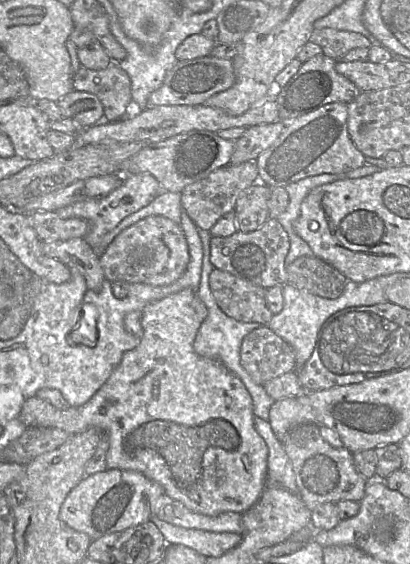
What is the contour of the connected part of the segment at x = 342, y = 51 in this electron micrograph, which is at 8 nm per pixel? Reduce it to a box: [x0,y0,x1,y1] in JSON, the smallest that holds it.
[310,28,374,61]

